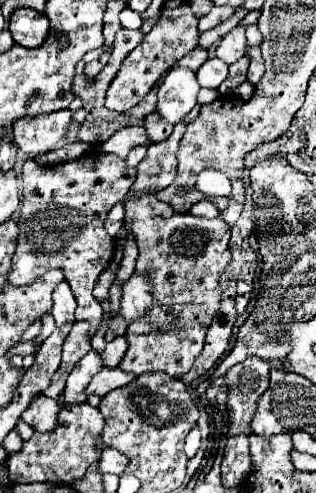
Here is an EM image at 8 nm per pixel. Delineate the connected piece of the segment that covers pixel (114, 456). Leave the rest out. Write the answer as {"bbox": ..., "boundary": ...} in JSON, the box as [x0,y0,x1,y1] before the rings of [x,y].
{"bbox":[99,448,127,474],"boundary":[[[105,448],[103,458],[99,460],[99,472],[103,474],[123,474],[127,468],[127,456],[115,448]]]}

